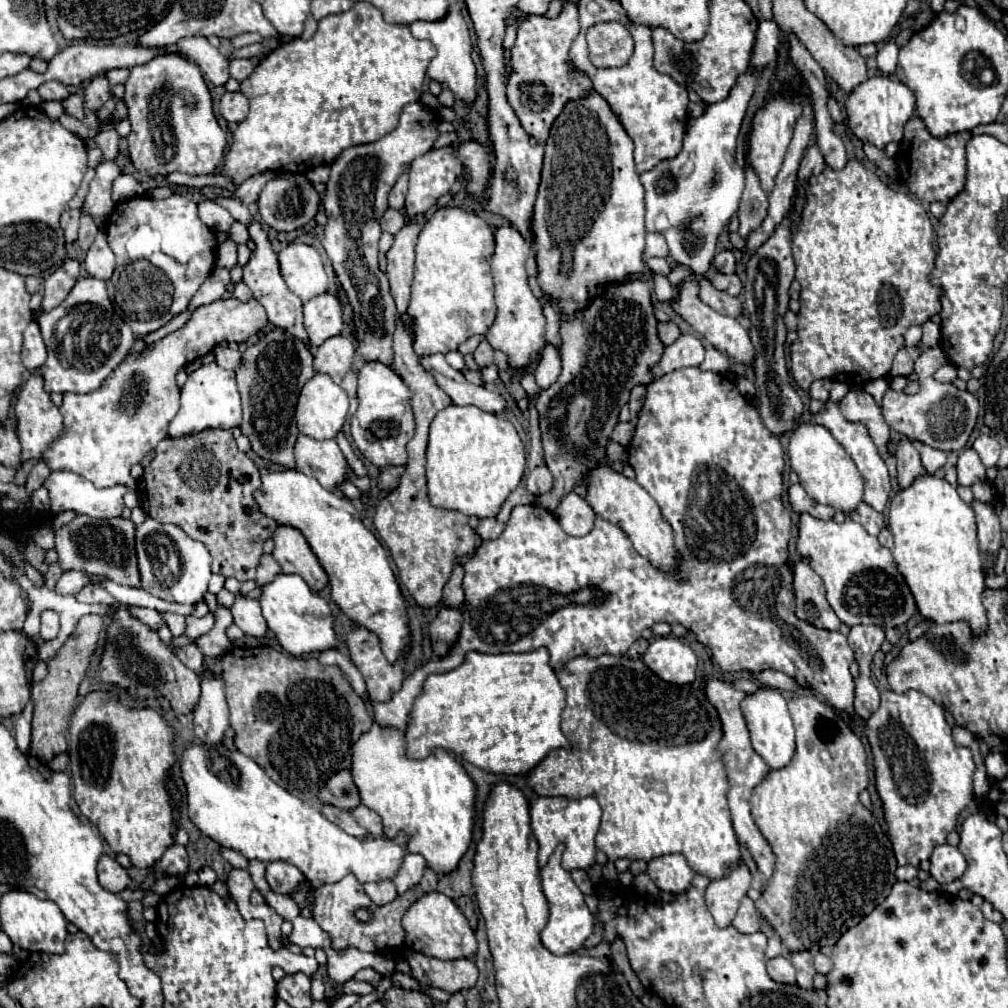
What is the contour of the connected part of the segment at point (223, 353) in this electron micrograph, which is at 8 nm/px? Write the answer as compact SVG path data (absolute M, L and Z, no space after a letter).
M219 345L213 353L215 353L215 363L221 365L223 369L235 371L241 365L241 351L233 351L229 347L221 347Z

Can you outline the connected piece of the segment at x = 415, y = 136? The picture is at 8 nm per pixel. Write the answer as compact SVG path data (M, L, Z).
M409 103L401 113L399 125L391 133L379 141L349 147L331 163L331 175L323 195L329 223L321 243L353 307L355 335L359 339L357 355L365 361L393 363L393 333L397 323L397 309L389 293L389 281L377 265L377 241L381 237L379 217L389 207L387 195L397 177L407 171L415 157L431 151L433 141L439 137L437 125L437 113L421 103Z

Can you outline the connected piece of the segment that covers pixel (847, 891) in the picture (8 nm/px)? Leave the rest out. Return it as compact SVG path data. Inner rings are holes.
M815 695L793 697L789 701L789 713L793 717L797 737L795 755L789 765L771 769L751 795L753 819L777 855L775 873L755 905L789 951L809 949L811 953L817 953L819 947L835 945L847 929L857 925L885 901L897 881L897 861L893 847L889 851L889 837L881 823L873 819L873 813L859 801L859 793L869 785L867 755L859 737L837 711L819 701ZM823 751L829 753L829 763L821 759Z

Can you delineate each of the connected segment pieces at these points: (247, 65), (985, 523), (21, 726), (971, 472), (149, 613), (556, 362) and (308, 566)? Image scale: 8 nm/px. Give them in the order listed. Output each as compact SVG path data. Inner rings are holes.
M231 59L229 61L229 73L233 79L243 81L253 73L253 63L249 59Z
M973 501L973 511L977 515L977 537L979 537L979 551L983 557L997 555L1001 549L1001 525L987 503Z
M29 699L15 725L15 741L23 753L29 751L29 743L31 743L31 715L33 715L33 701Z
M971 447L959 455L957 477L957 483L963 487L971 487L979 481L985 481L985 467L981 465L981 459L977 457L977 453L973 453Z
M125 605L125 609L129 611L129 615L133 615L135 619L139 619L141 623L145 623L151 629L159 629L165 623L161 613L155 609L143 609L143 607L133 607L133 605Z
M551 343L545 345L543 353L541 353L541 359L537 363L537 367L533 369L533 375L535 375L535 381L541 389L549 389L557 377L561 373L561 355L559 355L559 349L553 347Z
M277 525L271 539L275 543L273 557L281 565L283 573L301 575L315 593L327 585L327 573L299 529L291 525Z

